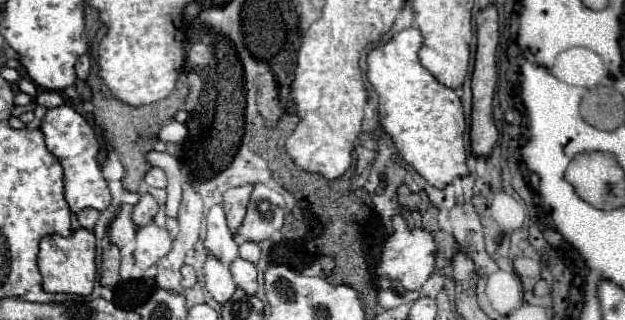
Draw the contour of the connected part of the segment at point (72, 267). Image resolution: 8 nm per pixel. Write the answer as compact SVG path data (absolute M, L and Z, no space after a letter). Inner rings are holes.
M75 229L69 237L49 235L39 241L37 267L43 277L43 289L49 293L89 295L95 283L95 237L89 229Z

